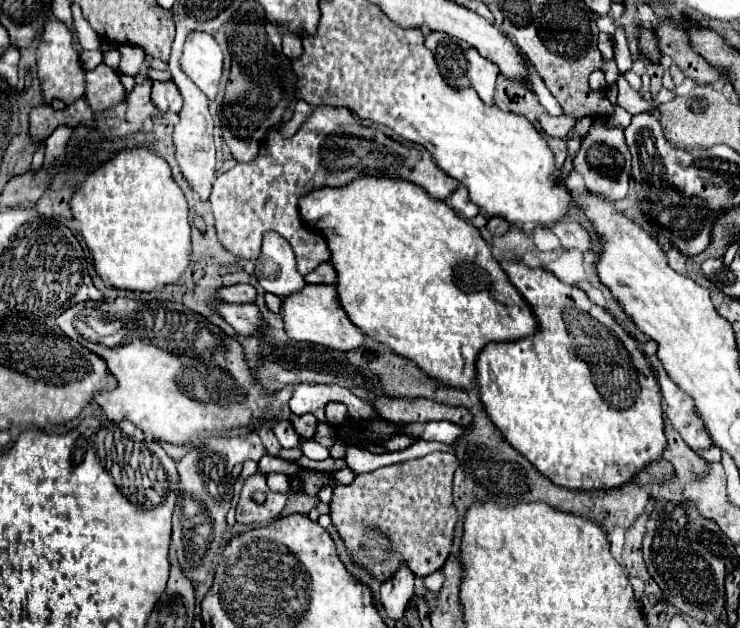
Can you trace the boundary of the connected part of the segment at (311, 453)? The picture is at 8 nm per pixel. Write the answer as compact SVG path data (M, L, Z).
M308 441L300 446L303 454L311 460L321 461L330 456L329 450L316 442Z

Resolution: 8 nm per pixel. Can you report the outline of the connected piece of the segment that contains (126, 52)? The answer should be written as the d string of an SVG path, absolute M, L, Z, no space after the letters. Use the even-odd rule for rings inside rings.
M112 44L114 48L120 50L122 54L122 62L120 62L120 72L128 74L128 76L136 76L140 66L144 64L144 50L140 46L132 46L132 44Z

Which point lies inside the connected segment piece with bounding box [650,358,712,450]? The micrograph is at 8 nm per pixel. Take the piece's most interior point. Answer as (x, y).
(681, 412)

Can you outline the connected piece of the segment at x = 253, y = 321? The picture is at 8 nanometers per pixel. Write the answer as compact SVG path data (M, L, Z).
M216 302L214 304L218 314L234 326L234 330L242 336L248 336L250 332L258 332L262 326L262 314L256 304L228 304L228 302Z

